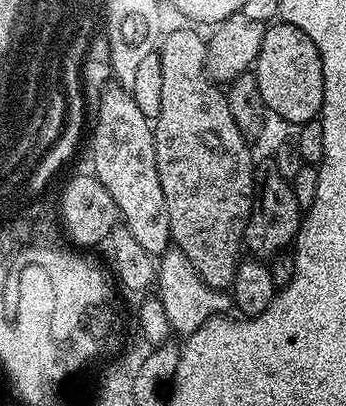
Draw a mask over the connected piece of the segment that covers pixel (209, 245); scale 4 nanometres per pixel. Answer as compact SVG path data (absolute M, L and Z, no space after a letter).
M169 29L163 35L158 46L158 53L162 60L162 108L154 119L154 133L156 135L156 163L158 164L158 180L162 180L162 196L166 196L166 212L168 213L168 227L172 233L174 246L180 249L190 260L194 272L204 282L210 281L212 285L224 285L231 278L242 261L242 243L244 240L244 229L248 223L248 217L252 211L252 193L254 192L254 161L252 154L248 151L249 143L243 132L234 124L234 115L230 113L227 93L214 81L208 73L208 43L205 35L200 35L196 30L172 30Z

